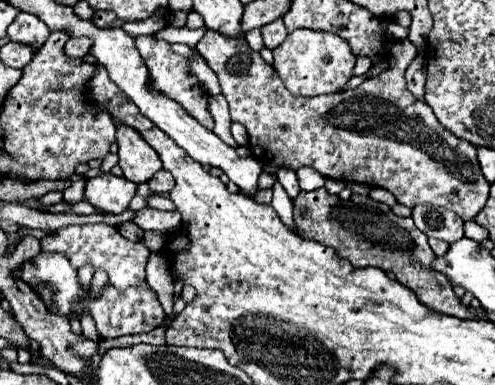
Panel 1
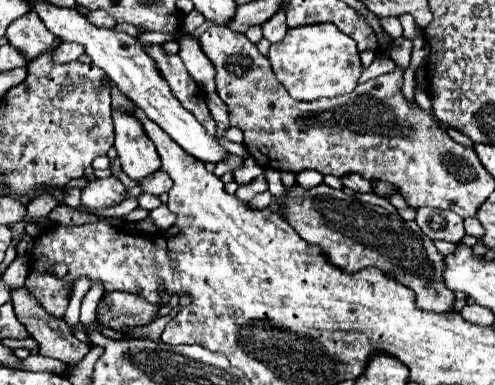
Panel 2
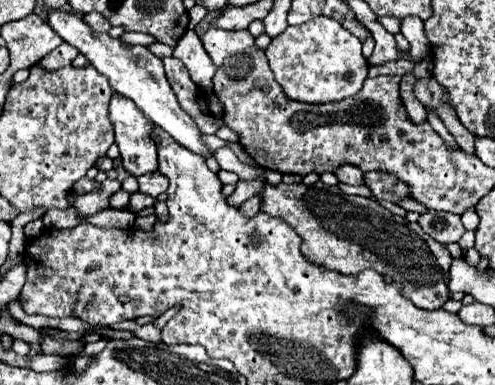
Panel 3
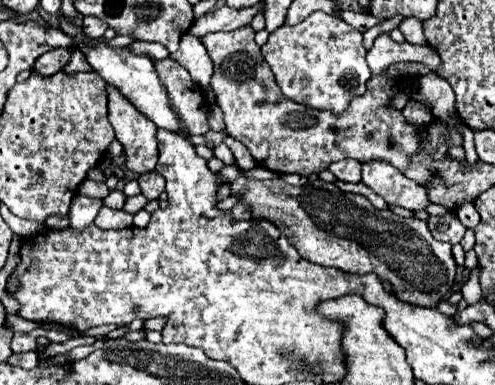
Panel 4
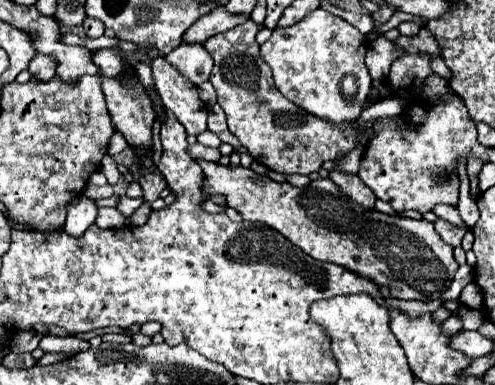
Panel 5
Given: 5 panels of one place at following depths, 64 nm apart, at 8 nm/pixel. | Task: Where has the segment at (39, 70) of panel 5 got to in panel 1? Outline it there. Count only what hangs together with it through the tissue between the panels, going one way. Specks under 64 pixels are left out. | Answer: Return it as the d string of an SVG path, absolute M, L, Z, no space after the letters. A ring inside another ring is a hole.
M70 38L64 46L64 54L68 58L84 58L90 50L90 40L88 38Z

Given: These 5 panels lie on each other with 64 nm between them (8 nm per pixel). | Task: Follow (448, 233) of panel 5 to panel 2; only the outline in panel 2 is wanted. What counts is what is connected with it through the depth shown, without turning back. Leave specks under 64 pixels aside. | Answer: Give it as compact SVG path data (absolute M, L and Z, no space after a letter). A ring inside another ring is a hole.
M418 208L416 224L420 230L430 236L432 240L446 240L458 244L464 236L462 218L450 210L436 210L436 208Z

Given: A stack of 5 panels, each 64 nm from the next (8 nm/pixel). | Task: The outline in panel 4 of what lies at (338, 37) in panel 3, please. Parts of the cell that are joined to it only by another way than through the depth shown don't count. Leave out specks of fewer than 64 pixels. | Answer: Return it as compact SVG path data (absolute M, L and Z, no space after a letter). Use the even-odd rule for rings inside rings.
M314 12L304 22L296 26L280 26L270 34L268 42L262 46L262 56L270 64L276 84L282 94L294 102L300 102L314 110L330 110L340 116L340 112L348 110L348 104L366 92L366 82L370 80L370 70L366 64L366 48L362 44L362 34L348 26L344 20L334 18L324 12Z

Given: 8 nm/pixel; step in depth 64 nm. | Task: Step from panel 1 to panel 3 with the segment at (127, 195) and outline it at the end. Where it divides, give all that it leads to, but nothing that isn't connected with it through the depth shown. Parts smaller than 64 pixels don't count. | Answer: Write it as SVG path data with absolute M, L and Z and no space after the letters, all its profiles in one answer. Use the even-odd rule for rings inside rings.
M106 178L102 182L102 188L98 192L90 192L90 194L84 194L84 196L76 196L74 200L74 208L78 212L80 218L88 218L104 208L108 208L108 198L120 190L120 182L118 180L112 180L112 178Z

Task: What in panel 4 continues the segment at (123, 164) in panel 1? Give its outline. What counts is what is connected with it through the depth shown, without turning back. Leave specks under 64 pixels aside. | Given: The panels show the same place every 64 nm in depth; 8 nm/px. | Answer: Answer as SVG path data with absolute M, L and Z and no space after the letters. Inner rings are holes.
M110 84L106 86L108 92L108 120L114 126L116 138L124 144L124 154L126 154L126 168L136 172L136 174L144 174L154 170L156 162L158 162L158 140L156 140L156 124L152 124L152 120L148 120L148 116L144 116L118 88L112 88Z

